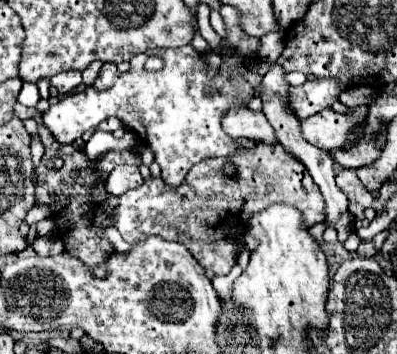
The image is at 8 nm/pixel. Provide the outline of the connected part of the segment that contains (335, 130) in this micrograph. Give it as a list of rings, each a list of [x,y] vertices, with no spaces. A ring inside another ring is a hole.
[[[366,105],[356,107],[350,115],[324,109],[312,117],[300,119],[300,131],[306,141],[320,149],[336,149],[336,145],[348,145],[348,129],[360,125],[360,121],[366,119],[366,113]]]

